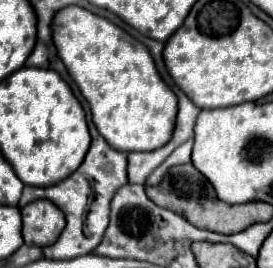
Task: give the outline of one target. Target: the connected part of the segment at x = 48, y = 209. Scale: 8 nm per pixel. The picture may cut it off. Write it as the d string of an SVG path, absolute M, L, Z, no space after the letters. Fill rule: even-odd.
M46 199L32 201L26 207L22 207L22 221L24 243L38 247L52 245L66 225L64 213L56 205L52 205L52 201Z

